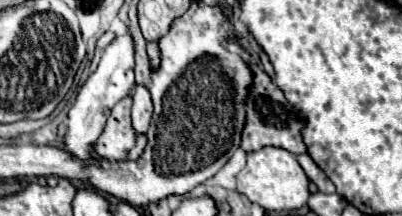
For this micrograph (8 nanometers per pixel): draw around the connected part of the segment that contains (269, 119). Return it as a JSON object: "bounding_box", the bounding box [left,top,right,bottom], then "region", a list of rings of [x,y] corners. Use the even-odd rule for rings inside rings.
{"bounding_box":[241,61,307,155],"region":[[[247,61],[253,71],[253,83],[251,83],[251,93],[247,93],[247,121],[243,127],[243,137],[241,137],[241,149],[243,151],[259,151],[267,145],[273,147],[283,147],[295,155],[305,153],[307,147],[301,139],[301,127],[303,127],[303,117],[289,105],[285,95],[279,91],[279,87],[269,79],[269,75],[263,71],[263,67],[255,65],[253,61]]]}

